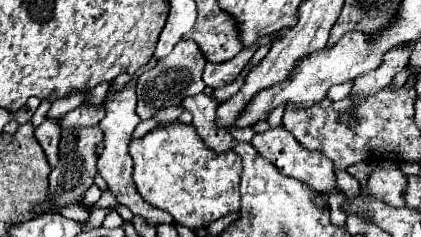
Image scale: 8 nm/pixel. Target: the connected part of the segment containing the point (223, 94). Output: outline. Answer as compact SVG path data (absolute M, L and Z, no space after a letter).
M241 72L232 84L216 89L213 92L213 98L218 102L225 102L233 97L240 90L243 82L245 82L245 76L247 76L247 72Z

